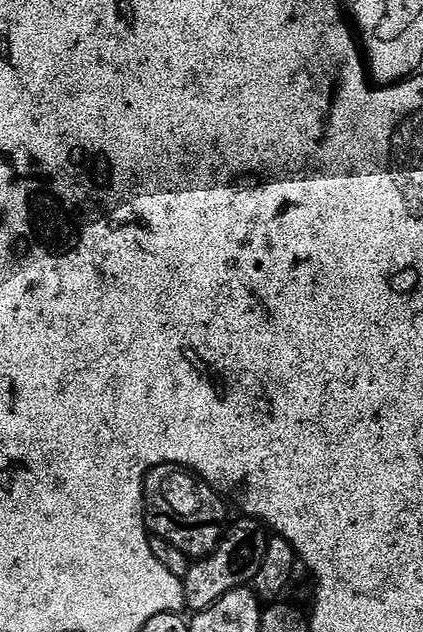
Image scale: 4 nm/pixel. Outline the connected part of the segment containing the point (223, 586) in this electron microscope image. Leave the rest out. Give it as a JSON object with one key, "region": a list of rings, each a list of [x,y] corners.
{"region":[[[242,518],[242,521],[236,524],[227,531],[220,546],[211,556],[195,559],[186,576],[184,572],[184,598],[186,608],[191,613],[203,612],[208,610],[208,606],[216,606],[216,602],[220,602],[224,594],[253,585],[256,574],[260,574],[260,566],[264,566],[264,554],[270,541],[268,529],[257,518]]]}

